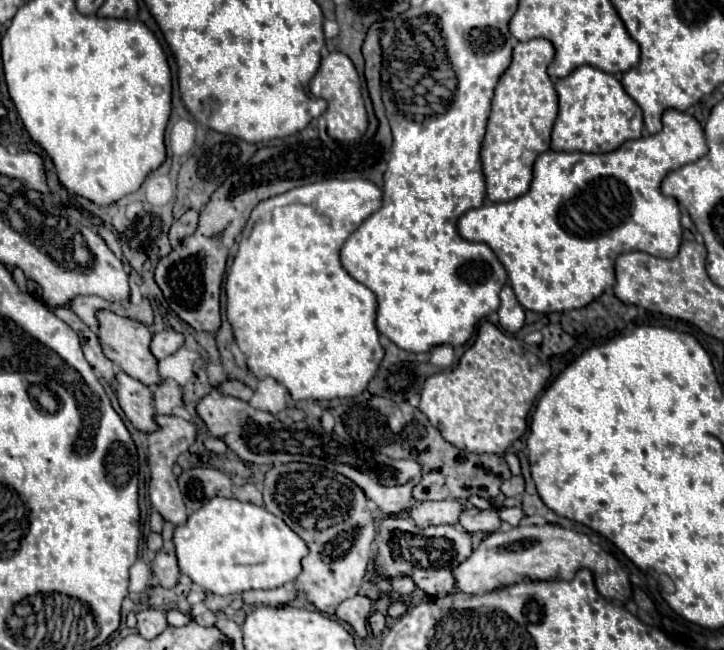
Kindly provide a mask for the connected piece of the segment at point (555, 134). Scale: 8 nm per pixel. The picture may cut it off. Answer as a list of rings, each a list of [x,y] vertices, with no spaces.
[[[580,66],[568,78],[556,80],[560,98],[558,118],[552,130],[552,150],[562,152],[614,152],[626,140],[642,136],[644,120],[640,106],[628,96],[620,80],[594,66]]]

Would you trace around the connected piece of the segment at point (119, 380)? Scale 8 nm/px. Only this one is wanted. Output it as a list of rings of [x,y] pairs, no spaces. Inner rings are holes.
[[[118,372],[116,374],[116,394],[118,394],[118,402],[126,418],[132,422],[136,430],[150,434],[158,428],[156,418],[154,418],[156,410],[152,404],[152,390],[148,386],[130,378],[124,372]]]

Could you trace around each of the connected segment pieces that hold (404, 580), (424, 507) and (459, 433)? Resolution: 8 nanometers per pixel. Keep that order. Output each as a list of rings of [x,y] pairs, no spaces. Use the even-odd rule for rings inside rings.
[[[400,576],[400,578],[392,580],[392,590],[400,592],[402,596],[404,596],[404,594],[414,592],[414,588],[416,588],[416,584],[414,584],[414,580],[412,580],[410,576]]]
[[[440,500],[440,502],[420,502],[410,510],[410,518],[418,528],[428,528],[436,524],[456,524],[460,512],[464,510],[458,500]]]
[[[484,322],[478,330],[476,342],[462,354],[458,366],[446,372],[438,372],[424,382],[420,410],[428,416],[432,426],[436,426],[440,434],[456,448],[474,454],[492,452],[502,456],[514,440],[524,436],[528,428],[528,412],[532,410],[536,396],[542,392],[550,378],[550,364],[540,346],[530,346],[522,342],[524,340],[506,336],[492,322]]]

